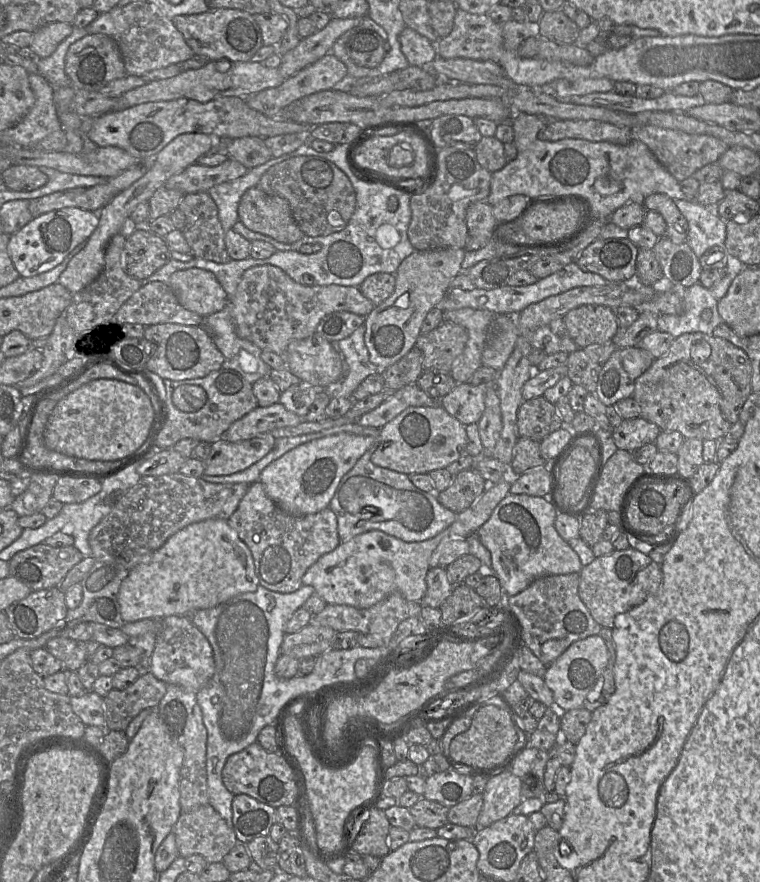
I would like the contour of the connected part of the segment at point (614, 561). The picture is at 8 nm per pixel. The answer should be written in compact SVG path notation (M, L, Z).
M634 549L614 550L609 555L596 557L590 564L582 567L579 572L578 594L592 618L601 626L613 629L617 615L626 613L654 596L663 580L661 565L654 562L648 555Z

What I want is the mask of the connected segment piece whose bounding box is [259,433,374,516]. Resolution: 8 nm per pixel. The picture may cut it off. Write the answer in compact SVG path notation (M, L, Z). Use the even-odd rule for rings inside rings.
M339 433L301 444L266 466L260 475L266 495L292 516L317 513L329 507L342 477L373 445L374 438Z

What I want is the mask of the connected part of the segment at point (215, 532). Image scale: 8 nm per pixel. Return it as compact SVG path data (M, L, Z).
M208 519L190 524L173 534L148 558L129 570L118 593L121 616L125 623L168 616L189 616L196 610L213 608L230 598L254 592L259 586L254 560L248 546L227 520Z

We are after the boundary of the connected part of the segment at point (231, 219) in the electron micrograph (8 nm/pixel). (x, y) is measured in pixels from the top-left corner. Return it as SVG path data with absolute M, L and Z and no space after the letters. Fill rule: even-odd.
M301 145L296 150L280 157L271 158L264 164L249 169L248 172L230 182L218 184L208 190L218 208L219 220L224 232L232 229L239 220L238 206L242 195L251 187L257 186L261 176L272 166L296 156L318 156L311 145Z

